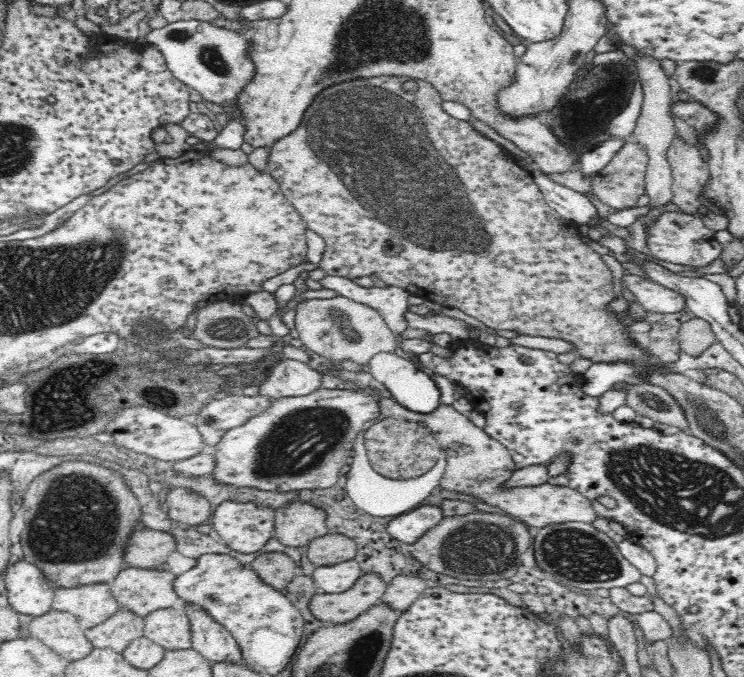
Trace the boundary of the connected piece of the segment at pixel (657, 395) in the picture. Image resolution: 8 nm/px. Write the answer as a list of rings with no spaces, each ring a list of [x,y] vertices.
[[[618,382],[611,390],[627,390],[625,405],[632,408],[638,415],[648,417],[654,423],[662,423],[688,432],[689,425],[680,404],[664,388],[648,384],[631,384]]]

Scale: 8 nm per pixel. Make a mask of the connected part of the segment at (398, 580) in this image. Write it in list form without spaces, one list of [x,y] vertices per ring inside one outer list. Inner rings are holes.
[[[400,574],[390,580],[381,601],[398,613],[402,613],[406,608],[412,606],[426,587],[427,584],[421,578]]]

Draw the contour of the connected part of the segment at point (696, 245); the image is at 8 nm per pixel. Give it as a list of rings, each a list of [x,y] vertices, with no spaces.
[[[682,212],[662,213],[649,227],[644,230],[647,246],[651,254],[672,264],[683,264],[696,268],[708,266],[716,258],[720,258],[723,245],[718,242],[714,232],[702,223],[695,214]]]

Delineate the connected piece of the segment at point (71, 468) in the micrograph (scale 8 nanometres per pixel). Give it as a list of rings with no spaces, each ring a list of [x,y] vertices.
[[[66,462],[66,464],[58,466],[56,470],[44,474],[44,476],[40,476],[40,478],[36,477],[30,482],[24,492],[24,507],[25,511],[23,516],[26,525],[20,535],[21,544],[24,546],[23,558],[34,566],[37,566],[54,586],[76,588],[76,586],[86,586],[88,584],[110,584],[110,582],[118,576],[120,570],[126,566],[125,560],[123,559],[124,551],[128,540],[134,532],[134,527],[141,518],[141,504],[123,480],[123,475],[114,470],[114,468],[106,469],[105,467],[94,466],[94,464],[84,464],[84,462]]]

